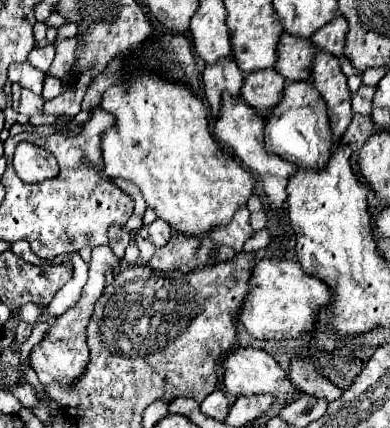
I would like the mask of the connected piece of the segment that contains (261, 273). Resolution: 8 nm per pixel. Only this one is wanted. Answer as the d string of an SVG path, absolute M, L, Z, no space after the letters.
M262 258L252 270L252 286L244 300L240 320L254 338L298 338L300 334L314 330L314 322L318 322L318 312L326 308L330 300L332 288L328 288L326 282L322 282L320 278L306 274L298 262Z

